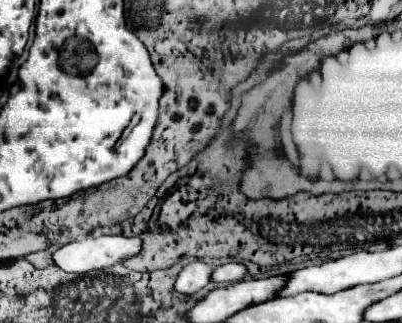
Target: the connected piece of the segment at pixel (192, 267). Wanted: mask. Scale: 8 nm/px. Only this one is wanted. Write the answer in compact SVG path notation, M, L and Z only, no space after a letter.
M195 260L195 262L187 264L175 280L175 290L181 294L193 294L195 290L209 284L209 272L211 270L213 268L203 260Z

